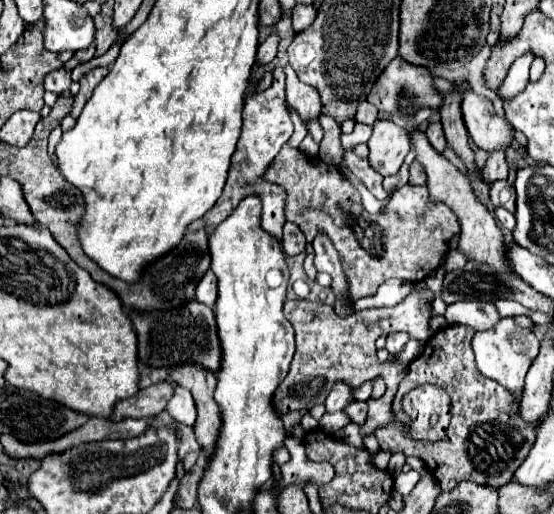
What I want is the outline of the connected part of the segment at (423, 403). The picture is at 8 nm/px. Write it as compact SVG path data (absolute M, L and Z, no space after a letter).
M423 384L405 396L403 408L411 418L409 436L415 440L425 438L435 442L445 436L451 418L451 402L447 392L433 384Z

